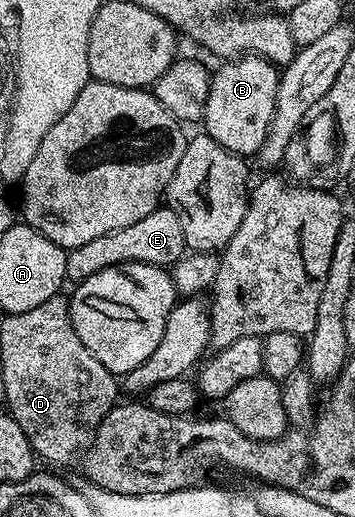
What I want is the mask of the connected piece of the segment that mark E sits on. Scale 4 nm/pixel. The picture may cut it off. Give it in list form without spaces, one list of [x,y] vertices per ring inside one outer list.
[[[160,207],[145,215],[145,219],[133,223],[133,227],[121,227],[121,231],[101,235],[101,239],[93,239],[89,243],[81,243],[81,247],[68,249],[65,263],[67,281],[78,283],[89,279],[89,275],[97,275],[97,271],[105,271],[105,267],[124,265],[130,261],[174,267],[184,257],[186,249],[187,241],[183,238],[177,215],[173,215],[169,208]]]

